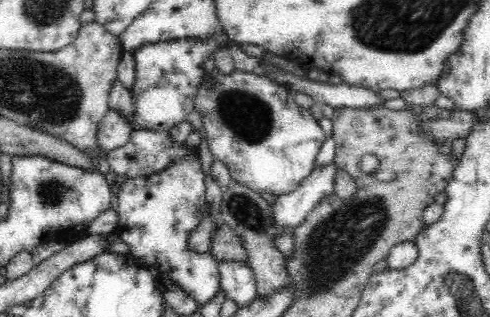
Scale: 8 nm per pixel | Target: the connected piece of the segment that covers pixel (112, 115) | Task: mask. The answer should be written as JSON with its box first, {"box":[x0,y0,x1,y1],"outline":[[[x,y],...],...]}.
{"box":[97,109,134,153],"outline":[[[108,109],[100,121],[97,132],[98,147],[107,153],[129,141],[134,132],[131,121],[114,109]]]}

